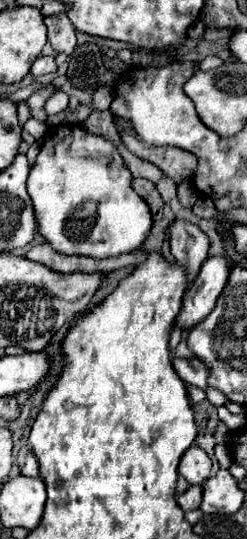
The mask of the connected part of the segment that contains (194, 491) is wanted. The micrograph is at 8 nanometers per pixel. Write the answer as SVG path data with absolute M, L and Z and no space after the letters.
M195 484L195 486L189 486L183 494L177 496L177 504L179 504L183 510L193 510L193 508L199 508L201 496L203 496L203 488Z

